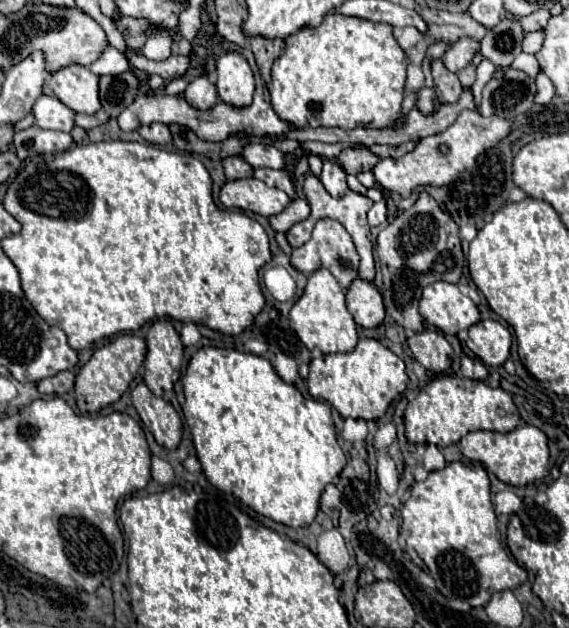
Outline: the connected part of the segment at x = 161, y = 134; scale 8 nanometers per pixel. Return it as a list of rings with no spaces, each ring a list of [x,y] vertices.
[[[164,123],[142,125],[142,127],[138,127],[138,133],[148,143],[154,143],[154,145],[166,145],[170,141],[170,131],[168,131],[168,125],[164,125]]]

